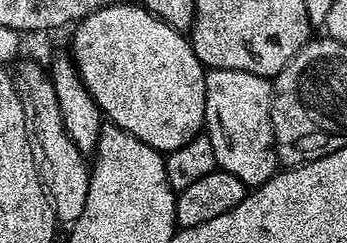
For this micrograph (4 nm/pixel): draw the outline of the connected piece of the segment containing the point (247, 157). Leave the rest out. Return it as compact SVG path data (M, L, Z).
M224 68L207 72L203 122L209 142L213 142L216 165L248 186L263 184L280 167L271 121L271 93L266 76Z

